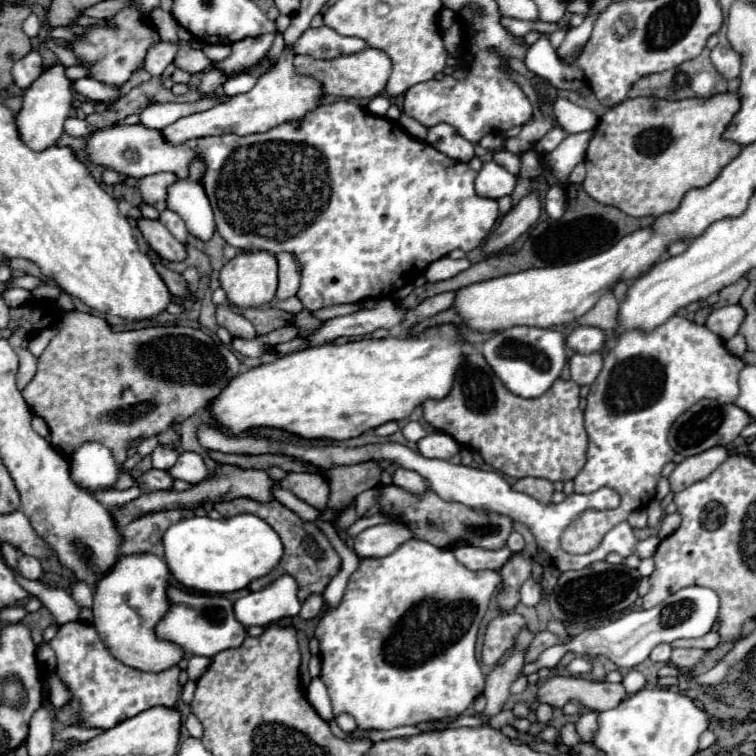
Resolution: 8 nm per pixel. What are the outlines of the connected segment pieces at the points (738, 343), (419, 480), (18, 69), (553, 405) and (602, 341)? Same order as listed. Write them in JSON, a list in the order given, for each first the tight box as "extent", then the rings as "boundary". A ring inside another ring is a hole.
[{"extent":[725,333,745,357],"boundary":[[[737,333],[735,337],[731,337],[727,343],[725,343],[725,347],[729,349],[729,353],[733,353],[733,355],[737,355],[737,357],[741,357],[743,353],[745,353],[745,337],[741,335],[741,333]]]},{"extent":[393,467,427,493],"boundary":[[[397,467],[397,469],[395,469],[395,473],[393,473],[393,483],[395,483],[397,487],[403,487],[403,489],[411,491],[411,493],[423,493],[423,491],[427,489],[425,479],[423,479],[419,473],[409,471],[409,469],[405,469],[405,467]]]},{"extent":[13,51,43,89],"boundary":[[[31,51],[27,57],[19,59],[13,65],[13,79],[15,85],[21,89],[27,89],[41,73],[43,73],[43,65],[41,65],[41,55],[37,51]]]},{"extent":[423,345,587,481],"boundary":[[[471,345],[463,355],[463,363],[455,373],[453,387],[443,399],[427,399],[423,403],[425,419],[431,427],[449,433],[455,441],[475,449],[487,465],[513,477],[543,477],[549,481],[571,481],[587,461],[587,433],[583,427],[583,411],[579,409],[579,385],[575,381],[557,379],[547,393],[537,399],[523,399],[513,395],[493,373],[481,351]]]},{"extent":[567,325,609,355],"boundary":[[[583,325],[571,331],[571,335],[567,337],[567,347],[571,347],[575,353],[591,355],[591,353],[605,351],[607,341],[609,341],[609,335],[603,329]]]}]

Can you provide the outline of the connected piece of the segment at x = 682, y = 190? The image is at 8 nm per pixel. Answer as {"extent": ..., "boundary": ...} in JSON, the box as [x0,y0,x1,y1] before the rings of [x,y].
{"extent":[583,93,741,217],"boundary":[[[719,93],[709,99],[683,99],[667,101],[657,97],[625,99],[611,107],[595,127],[595,135],[585,155],[587,177],[583,189],[601,205],[613,205],[629,217],[661,217],[681,205],[687,191],[695,187],[707,187],[713,183],[723,167],[741,153],[741,145],[723,137],[729,121],[741,109],[739,93]]]}

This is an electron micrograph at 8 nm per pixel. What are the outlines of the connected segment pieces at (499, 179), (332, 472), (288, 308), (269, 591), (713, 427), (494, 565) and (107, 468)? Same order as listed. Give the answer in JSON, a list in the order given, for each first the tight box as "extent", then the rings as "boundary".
[{"extent":[475,163,515,199],"boundary":[[[483,163],[483,169],[479,171],[475,179],[475,191],[481,197],[489,199],[501,199],[505,195],[511,195],[515,189],[515,175],[511,175],[507,169],[499,167],[497,163]]]},{"extent":[323,461,379,521],"boundary":[[[363,461],[355,465],[343,465],[343,467],[331,467],[327,471],[327,479],[331,485],[331,497],[329,497],[329,509],[323,515],[323,519],[331,521],[335,511],[347,507],[361,491],[377,487],[379,485],[379,463],[377,461]]]},{"extent":[273,296,303,314],"boundary":[[[296,296],[277,302],[273,307],[293,314],[303,309],[301,301]]]},{"extent":[235,573,301,625],"boundary":[[[285,573],[271,581],[267,587],[247,593],[235,601],[235,617],[241,625],[269,625],[283,617],[295,617],[301,609],[297,599],[297,581]]]},{"extent":[669,399,753,457],"boundary":[[[701,399],[697,401],[691,409],[687,409],[671,427],[669,431],[669,445],[681,453],[683,457],[689,455],[697,455],[703,453],[711,447],[729,447],[731,441],[735,437],[741,435],[741,431],[751,423],[753,419],[747,415],[747,411],[743,411],[741,407],[737,407],[735,403],[721,403],[715,399]]]},{"extent":[453,547,511,569],"boundary":[[[457,547],[453,549],[453,555],[459,563],[463,563],[467,569],[499,569],[511,555],[509,547],[497,549],[497,551],[487,551],[479,547]]]},{"extent":[69,441,121,493],"boundary":[[[87,441],[69,455],[69,473],[79,489],[97,493],[113,489],[121,475],[121,467],[105,445]]]}]

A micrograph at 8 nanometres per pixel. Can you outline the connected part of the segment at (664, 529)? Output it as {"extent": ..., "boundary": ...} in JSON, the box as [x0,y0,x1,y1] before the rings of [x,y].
{"extent":[659,513,681,539],"boundary":[[[673,513],[673,515],[667,515],[661,523],[661,529],[659,529],[659,539],[665,539],[669,537],[677,527],[681,525],[681,515],[679,513]]]}

